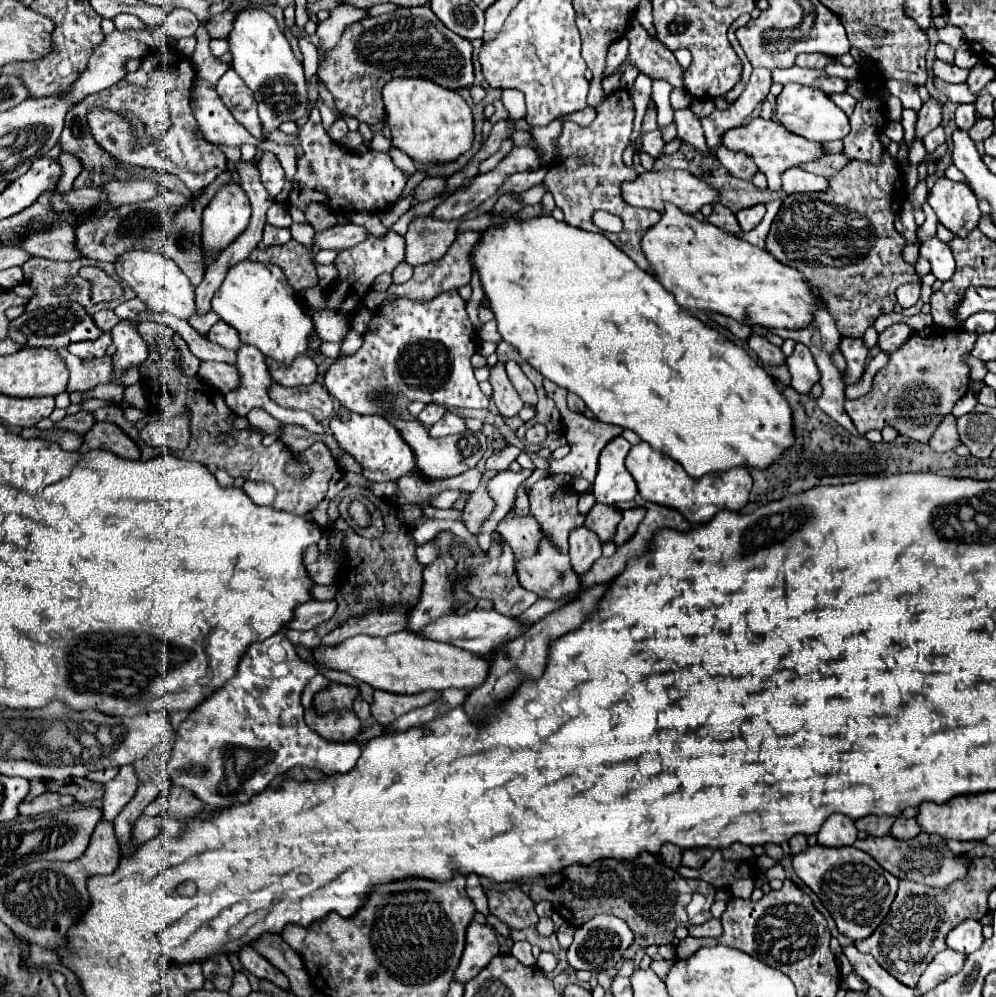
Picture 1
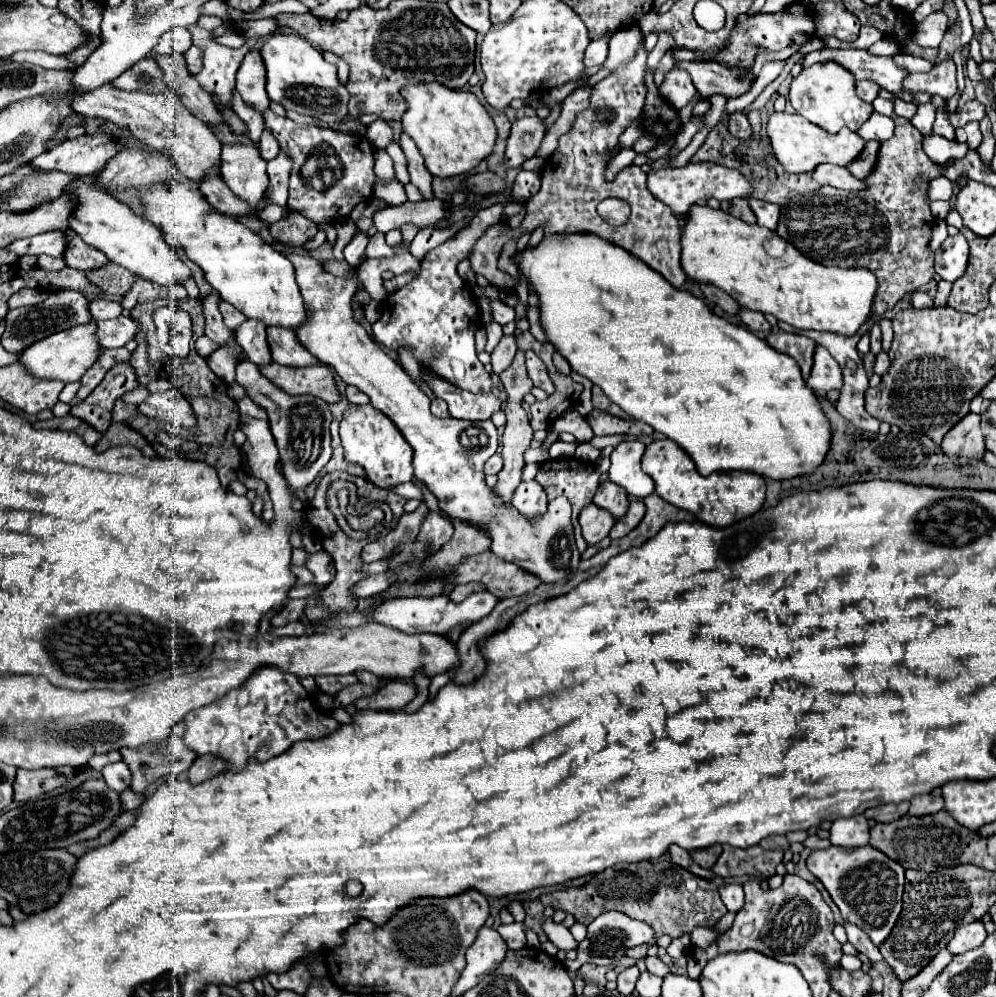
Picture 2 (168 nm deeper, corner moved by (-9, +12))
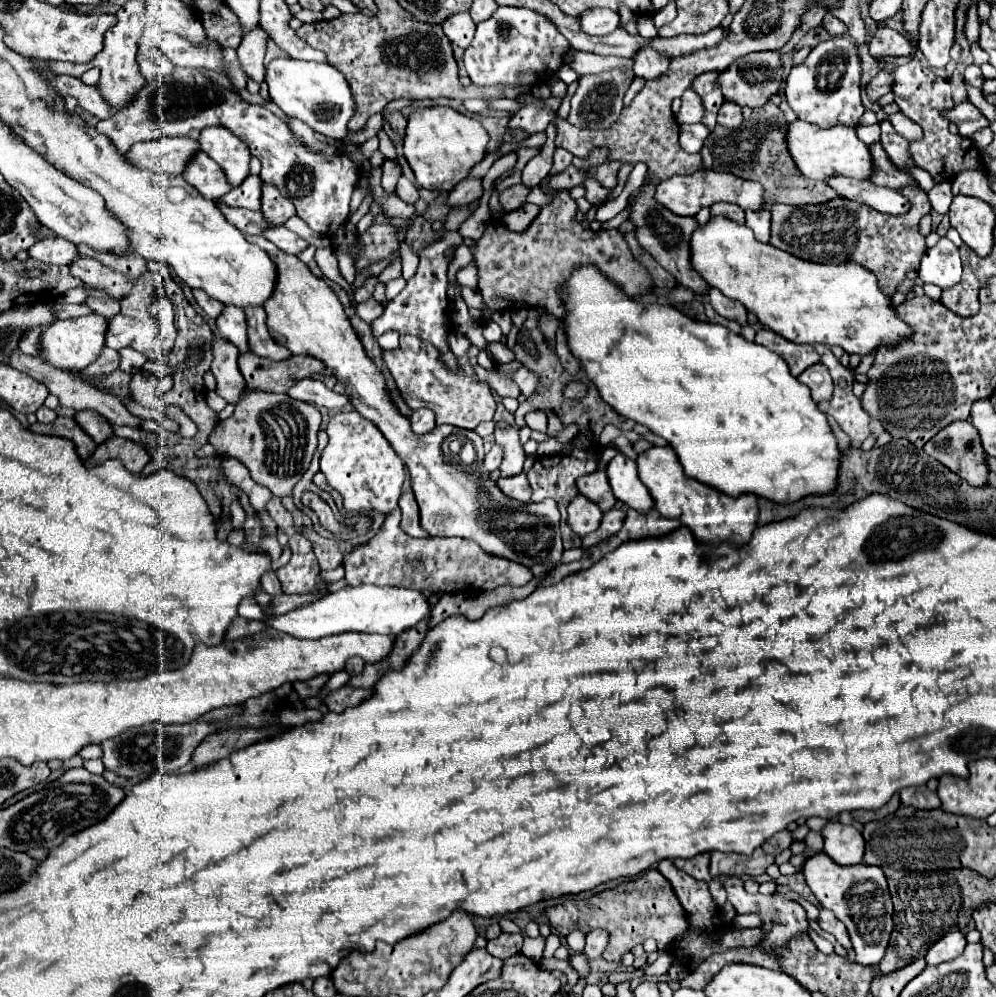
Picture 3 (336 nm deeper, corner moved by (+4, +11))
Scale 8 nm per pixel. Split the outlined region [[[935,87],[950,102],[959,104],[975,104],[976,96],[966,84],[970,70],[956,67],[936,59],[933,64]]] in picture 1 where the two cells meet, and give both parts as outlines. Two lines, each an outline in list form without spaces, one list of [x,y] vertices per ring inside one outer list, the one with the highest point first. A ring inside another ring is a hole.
[[[936,59],[933,64],[934,75],[938,79],[942,79],[951,84],[966,84],[970,70],[956,67]]]
[[[934,79],[935,87],[939,94],[942,94],[950,102],[959,104],[975,104],[976,96],[972,95],[967,84],[951,84],[942,79]]]

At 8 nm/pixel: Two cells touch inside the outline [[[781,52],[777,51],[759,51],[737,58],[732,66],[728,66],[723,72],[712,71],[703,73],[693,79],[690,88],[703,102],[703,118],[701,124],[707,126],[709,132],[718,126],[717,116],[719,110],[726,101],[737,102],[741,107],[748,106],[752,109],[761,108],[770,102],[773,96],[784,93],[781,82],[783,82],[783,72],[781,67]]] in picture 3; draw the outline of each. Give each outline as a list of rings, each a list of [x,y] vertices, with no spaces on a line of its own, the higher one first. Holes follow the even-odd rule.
[[[759,51],[737,58],[732,66],[728,66],[723,72],[720,72],[718,79],[725,101],[737,102],[741,107],[748,106],[754,109],[765,106],[773,96],[784,93],[781,86],[781,82],[783,82],[781,56],[782,53],[777,51]]]
[[[718,71],[703,73],[693,79],[690,86],[703,102],[704,113],[701,124],[707,126],[710,133],[718,126],[716,118],[722,104],[726,102],[719,87],[719,77],[720,73]]]

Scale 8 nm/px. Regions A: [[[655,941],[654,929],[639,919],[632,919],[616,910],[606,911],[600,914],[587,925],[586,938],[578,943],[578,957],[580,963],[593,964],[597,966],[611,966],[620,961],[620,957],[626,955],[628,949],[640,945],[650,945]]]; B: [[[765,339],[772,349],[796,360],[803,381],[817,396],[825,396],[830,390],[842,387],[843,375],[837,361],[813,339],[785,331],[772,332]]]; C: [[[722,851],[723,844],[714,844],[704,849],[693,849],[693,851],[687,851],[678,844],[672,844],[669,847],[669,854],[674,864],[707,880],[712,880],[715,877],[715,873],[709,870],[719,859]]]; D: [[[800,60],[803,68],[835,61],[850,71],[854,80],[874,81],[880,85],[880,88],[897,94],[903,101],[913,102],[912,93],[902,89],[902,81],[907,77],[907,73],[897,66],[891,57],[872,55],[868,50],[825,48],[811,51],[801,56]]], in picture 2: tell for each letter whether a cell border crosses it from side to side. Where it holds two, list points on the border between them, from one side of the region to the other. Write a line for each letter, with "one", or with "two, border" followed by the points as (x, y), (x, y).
A: one
B: two, border (817, 344), (813, 348), (811, 368), (806, 381)
C: two, border (689, 851), (689, 855), (698, 864), (709, 869)
D: one

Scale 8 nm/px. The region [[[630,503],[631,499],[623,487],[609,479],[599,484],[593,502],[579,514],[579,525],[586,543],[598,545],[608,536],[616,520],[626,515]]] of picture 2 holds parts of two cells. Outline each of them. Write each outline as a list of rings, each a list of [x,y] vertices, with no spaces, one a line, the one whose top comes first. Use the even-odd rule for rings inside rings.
[[[608,479],[599,484],[593,502],[600,509],[611,513],[617,520],[626,515],[631,499],[623,487],[619,487]]]
[[[594,502],[583,508],[579,514],[580,527],[583,538],[588,545],[598,545],[602,539],[608,536],[612,526],[616,522],[616,518],[600,507],[594,505]]]

